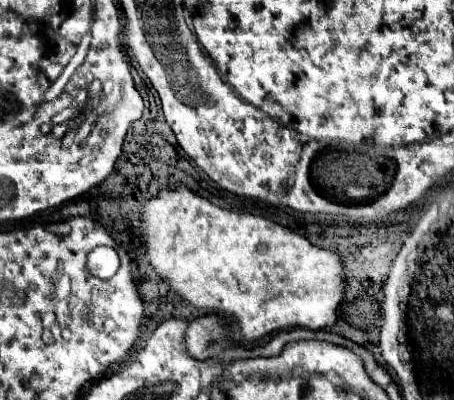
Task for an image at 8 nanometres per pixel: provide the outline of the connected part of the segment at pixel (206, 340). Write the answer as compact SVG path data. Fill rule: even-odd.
M206 315L206 317L198 317L194 321L188 323L188 329L186 329L186 351L192 359L196 361L208 361L208 359L216 359L220 363L232 363L236 359L254 359L254 357L278 357L282 353L282 349L288 345L288 343L294 343L294 341L328 341L328 343L334 343L334 345L340 345L340 347L346 347L350 349L352 353L356 353L362 361L364 361L364 369L366 373L370 375L370 379L374 381L374 377L390 377L372 357L372 353L368 353L364 347L340 337L340 335L334 335L330 331L308 331L308 329L292 329L292 331L286 331L286 333L280 333L276 335L270 343L266 345L254 345L254 347L242 347L242 345L230 345L226 343L226 327L224 327L224 319L218 317L218 315Z

